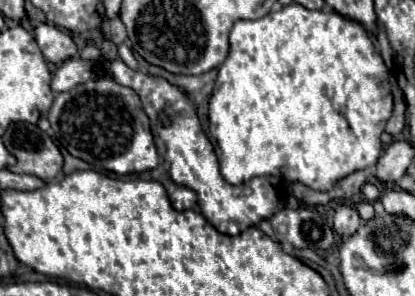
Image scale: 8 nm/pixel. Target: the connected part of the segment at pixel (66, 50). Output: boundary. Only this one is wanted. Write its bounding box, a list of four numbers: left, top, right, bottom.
[34,24,78,64]

